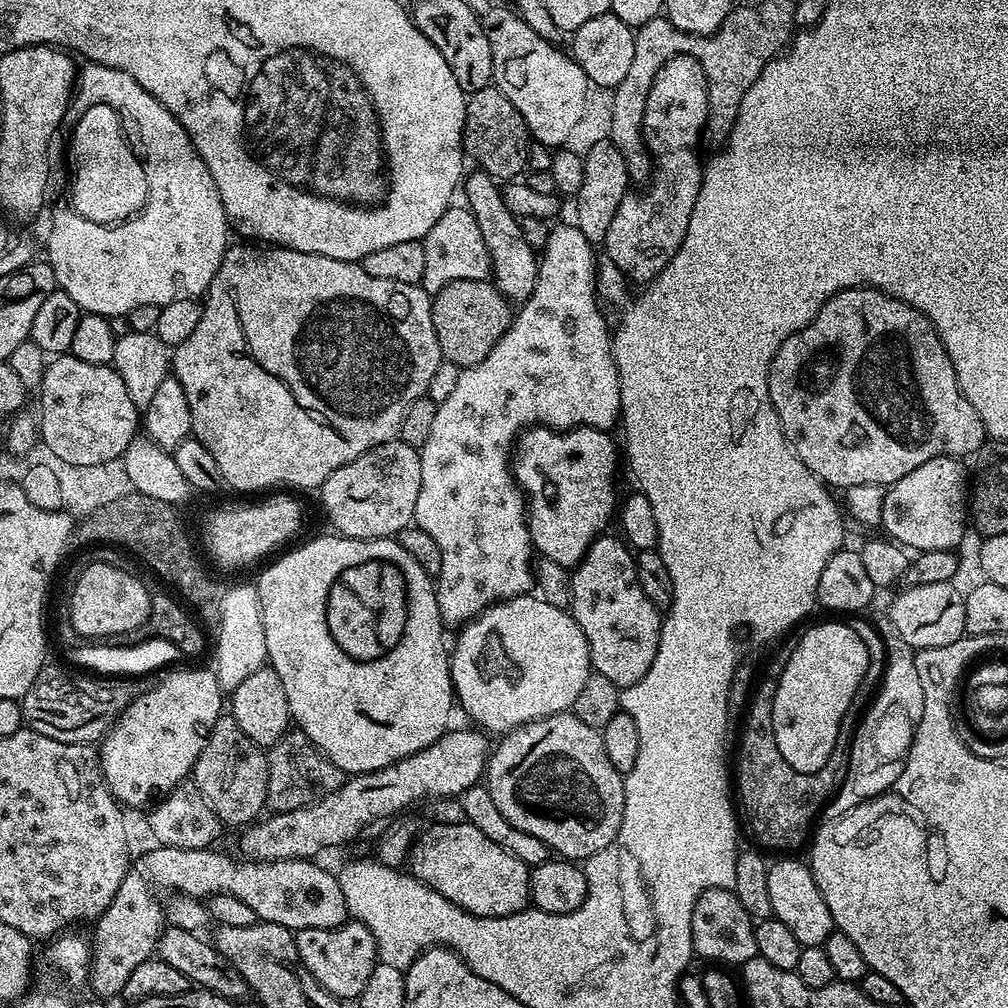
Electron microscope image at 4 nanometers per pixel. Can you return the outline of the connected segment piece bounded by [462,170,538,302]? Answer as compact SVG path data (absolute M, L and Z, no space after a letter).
M472 170L463 181L462 192L468 195L466 206L476 215L478 230L482 230L482 242L486 242L486 250L492 259L490 276L496 289L510 302L527 300L536 285L538 252L530 246L530 242L526 242L519 219L508 211L503 191L498 187L497 181L486 172Z

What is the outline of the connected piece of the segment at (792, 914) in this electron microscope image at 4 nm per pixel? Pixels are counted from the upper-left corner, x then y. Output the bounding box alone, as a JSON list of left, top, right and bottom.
[766,860,834,948]

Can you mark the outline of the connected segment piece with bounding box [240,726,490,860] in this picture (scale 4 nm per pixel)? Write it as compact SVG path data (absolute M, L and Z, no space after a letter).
M475 727L449 730L440 739L435 740L430 746L426 746L421 752L415 752L412 756L402 758L390 766L380 768L377 772L361 772L345 779L344 785L334 794L326 794L318 802L314 802L305 808L268 814L259 822L245 827L240 836L240 848L249 860L306 860L316 858L319 852L327 848L336 848L339 844L348 844L360 831L364 824L372 824L375 820L384 820L387 816L403 813L403 808L419 802L423 796L452 796L459 798L466 789L481 783L488 766L490 755L489 737L483 731Z

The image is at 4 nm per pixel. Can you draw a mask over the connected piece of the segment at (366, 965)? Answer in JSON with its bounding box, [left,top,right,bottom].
[295,919,378,1002]

